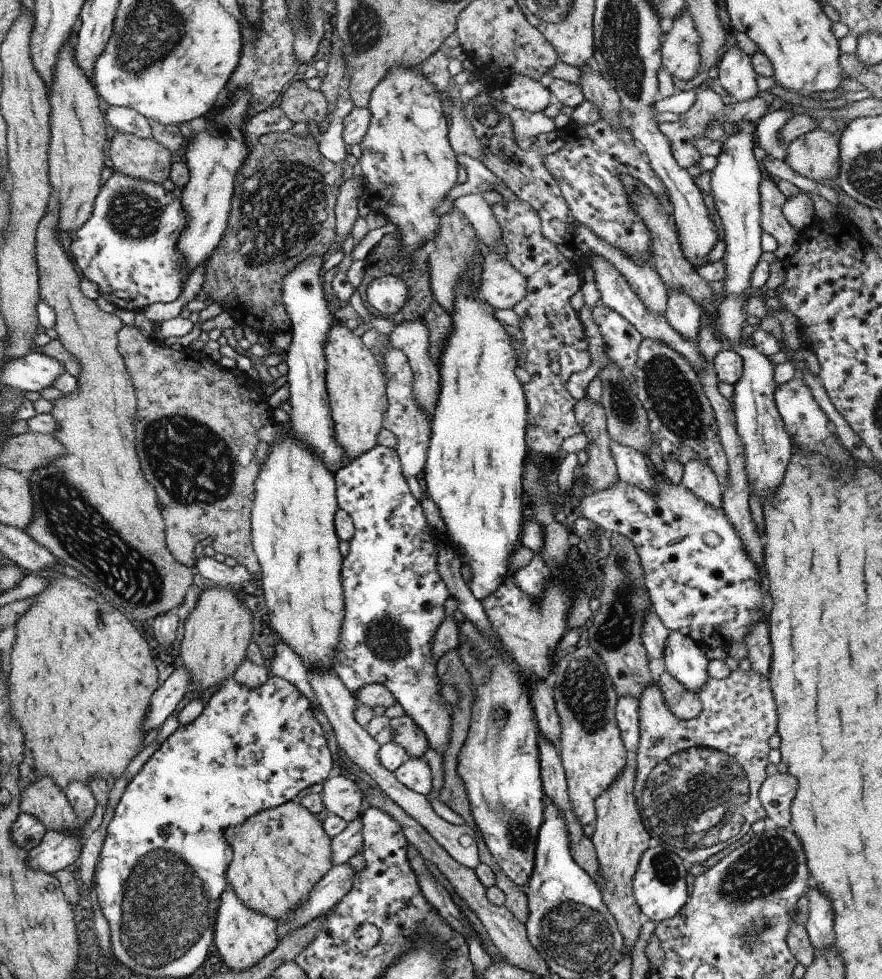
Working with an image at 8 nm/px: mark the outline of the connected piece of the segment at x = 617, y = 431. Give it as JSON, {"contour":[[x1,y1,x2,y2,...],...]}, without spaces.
{"contour":[[606,354,608,363,603,369,598,371,596,377,602,381,602,398,601,406,607,419,607,430,611,441,618,442,628,448,634,448,636,452,647,455,656,444,656,440,652,437,652,432,648,428,648,414,644,411,644,406,638,400,638,396,634,390,634,381,624,376,622,370,616,366,616,362,610,360,610,356]]}

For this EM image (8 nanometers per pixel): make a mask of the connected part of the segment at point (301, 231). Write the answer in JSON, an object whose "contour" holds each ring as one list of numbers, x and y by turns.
{"contour":[[291,131,267,133,254,141,234,182,234,198,226,231,205,265,202,290,212,303,222,303,222,310,228,312,237,324,258,334,270,336,290,332,291,320,282,302,282,280,308,256,328,256,336,240,335,206,343,182,342,163,331,162,323,156,310,131,305,137,294,136]]}

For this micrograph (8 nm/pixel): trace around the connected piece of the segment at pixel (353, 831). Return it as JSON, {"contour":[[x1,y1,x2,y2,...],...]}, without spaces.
{"contour":[[356,818,347,823,347,828,338,834,331,843,332,866,349,862,350,858,362,851,362,821]]}

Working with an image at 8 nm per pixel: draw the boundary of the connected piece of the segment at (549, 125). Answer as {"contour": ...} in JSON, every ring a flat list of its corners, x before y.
{"contour":[[513,109,509,114,510,124,514,130,514,140,519,148,526,150,534,144,540,134,557,130,554,119,548,118,543,111,530,112,522,109]]}

